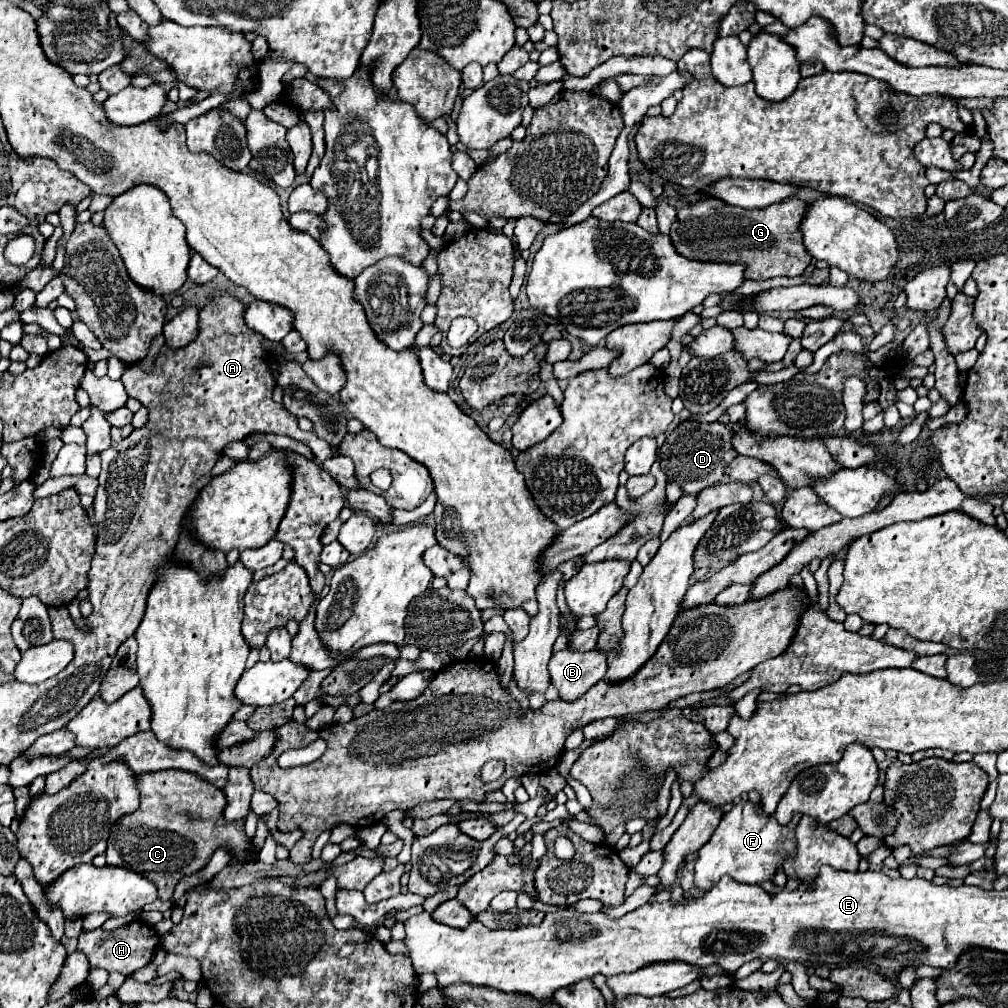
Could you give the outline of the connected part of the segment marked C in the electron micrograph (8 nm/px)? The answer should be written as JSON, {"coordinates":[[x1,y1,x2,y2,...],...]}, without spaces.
{"coordinates":[[159,770,159,772,143,772,137,774,137,790,139,790,139,808,131,814,121,816,109,832,107,840,107,864,109,866,123,866,139,872,141,876,149,878,159,888,159,898,169,900,173,896,173,890,177,882,183,876,191,876,197,870,201,870,209,858,213,856,215,848,225,846,235,856,243,856,245,852,253,850,251,842,243,836,243,824,245,822,227,822,223,820,223,808,225,808,225,796,219,788,213,784,207,784,203,778,191,774,191,772,179,772,179,770]]}

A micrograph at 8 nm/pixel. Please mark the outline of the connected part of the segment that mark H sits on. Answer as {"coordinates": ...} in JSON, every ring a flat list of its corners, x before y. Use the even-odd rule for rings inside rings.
{"coordinates":[[143,920,127,922,115,930,95,928,95,930,83,930,79,934,79,948,83,948,83,952,87,954,91,966,105,968,107,972,119,972,123,976,131,976,135,970,149,964,153,960,153,954,155,954,159,942,161,942,161,938,159,938,157,930,151,928,149,924,145,924]]}

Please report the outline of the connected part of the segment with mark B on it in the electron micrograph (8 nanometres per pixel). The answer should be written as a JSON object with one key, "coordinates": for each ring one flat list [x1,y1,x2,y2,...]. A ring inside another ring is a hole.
{"coordinates":[[569,648,555,652,549,662,551,684,559,690,563,700,573,702,605,676,605,660,607,654,597,648,589,652,577,652]]}

